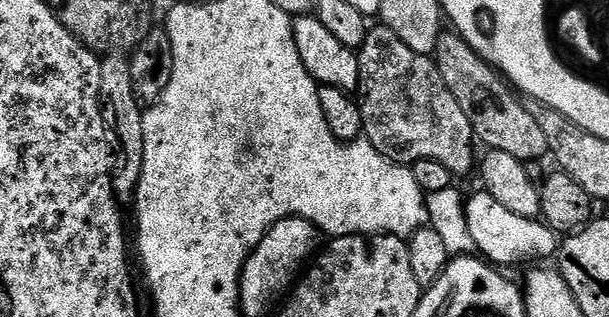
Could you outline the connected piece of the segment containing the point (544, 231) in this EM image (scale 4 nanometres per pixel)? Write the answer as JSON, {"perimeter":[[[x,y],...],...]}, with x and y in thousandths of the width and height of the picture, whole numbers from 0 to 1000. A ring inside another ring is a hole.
{"perimeter":[[[785,603],[785,609],[780,612],[775,625],[770,621],[765,631],[764,666],[765,666],[765,685],[767,685],[767,710],[770,710],[770,732],[773,735],[773,748],[777,748],[777,760],[780,767],[782,789],[805,833],[810,833],[811,839],[829,842],[823,836],[852,836],[856,830],[869,830],[872,823],[878,823],[878,826],[869,830],[869,833],[874,833],[874,830],[887,826],[887,823],[882,823],[885,817],[901,814],[903,820],[905,814],[910,814],[913,808],[913,795],[918,782],[918,748],[916,748],[916,738],[910,726],[906,726],[906,719],[903,719],[895,700],[892,700],[890,694],[885,694],[883,688],[860,691],[859,681],[849,678],[846,669],[834,662],[833,653],[826,647],[826,640],[819,640],[819,634],[813,628],[813,621],[808,618],[805,609],[800,609],[795,603]]]}

